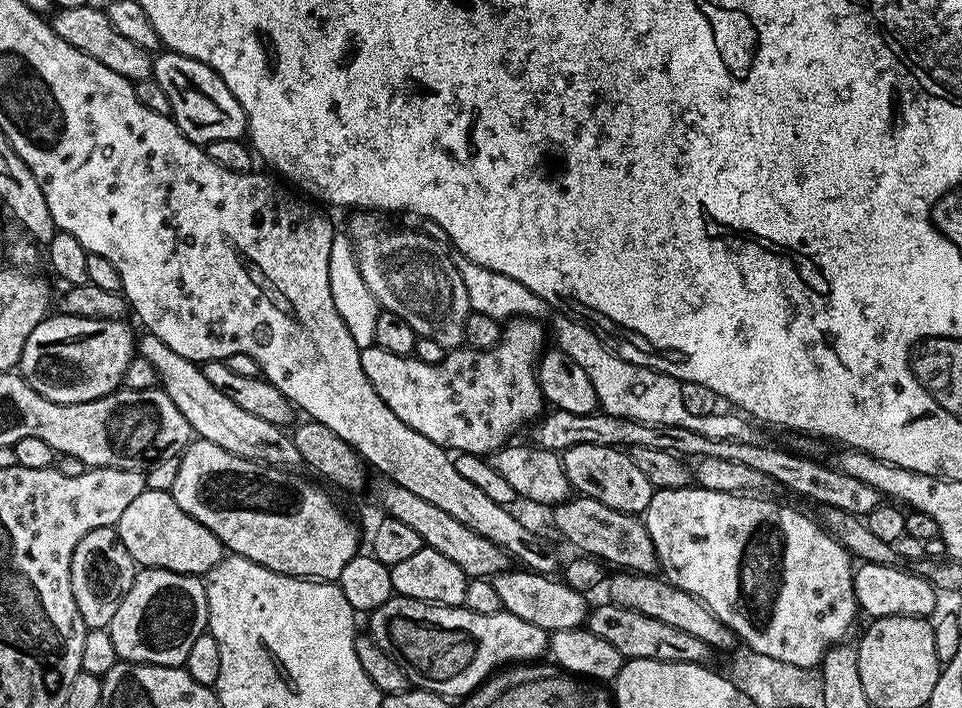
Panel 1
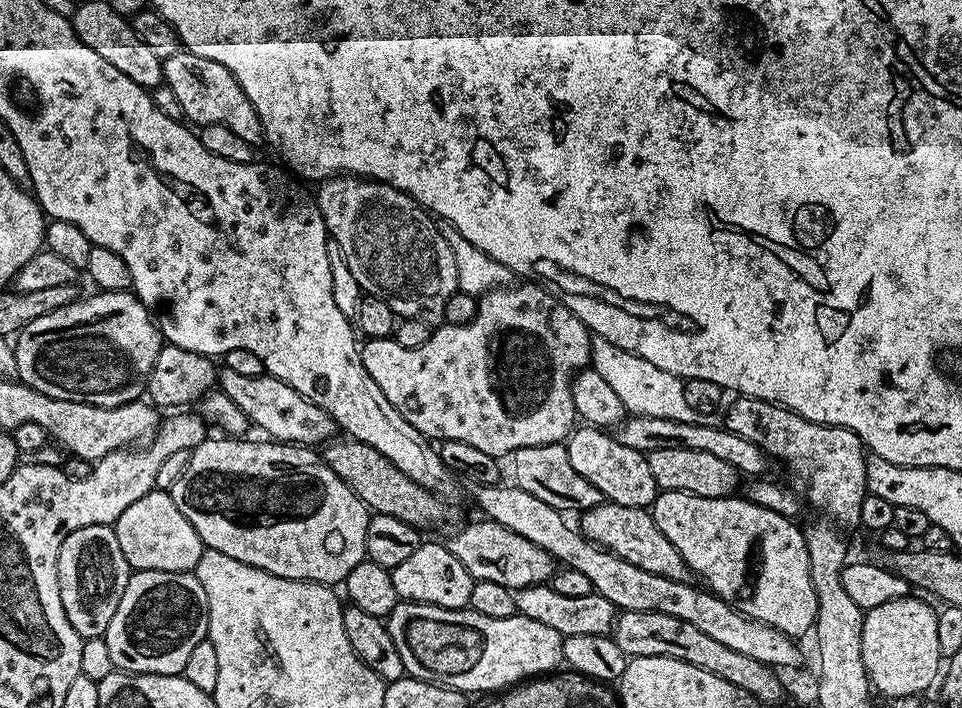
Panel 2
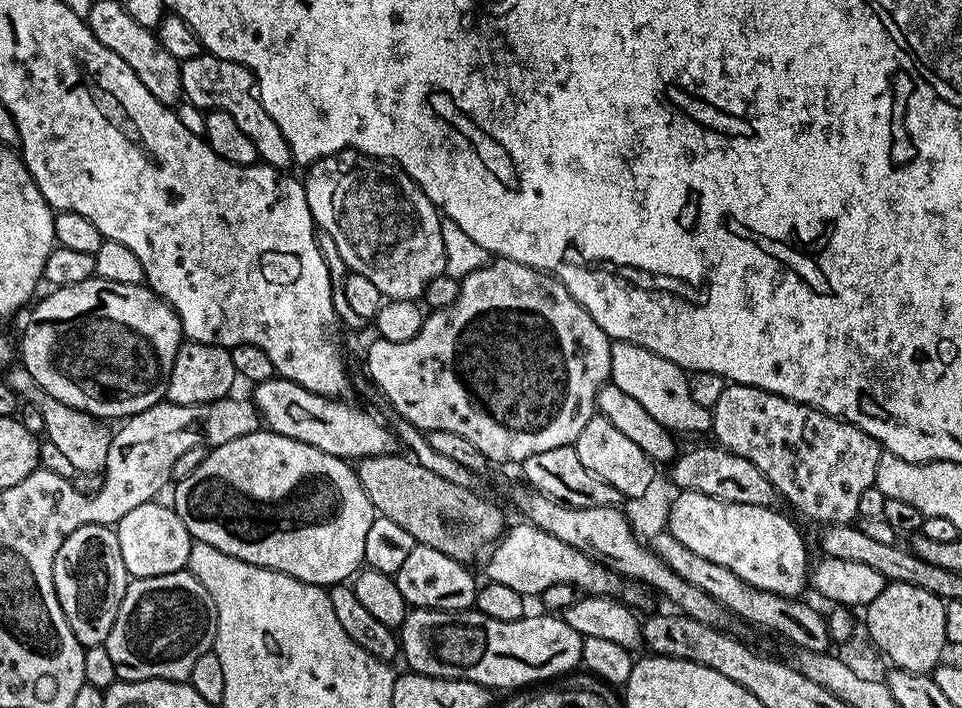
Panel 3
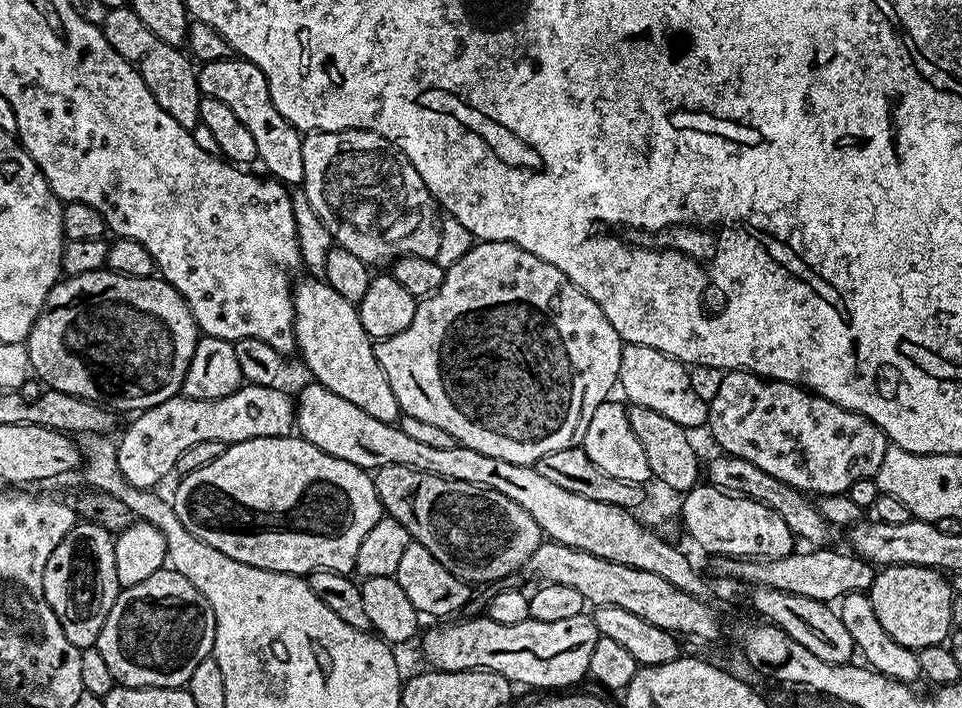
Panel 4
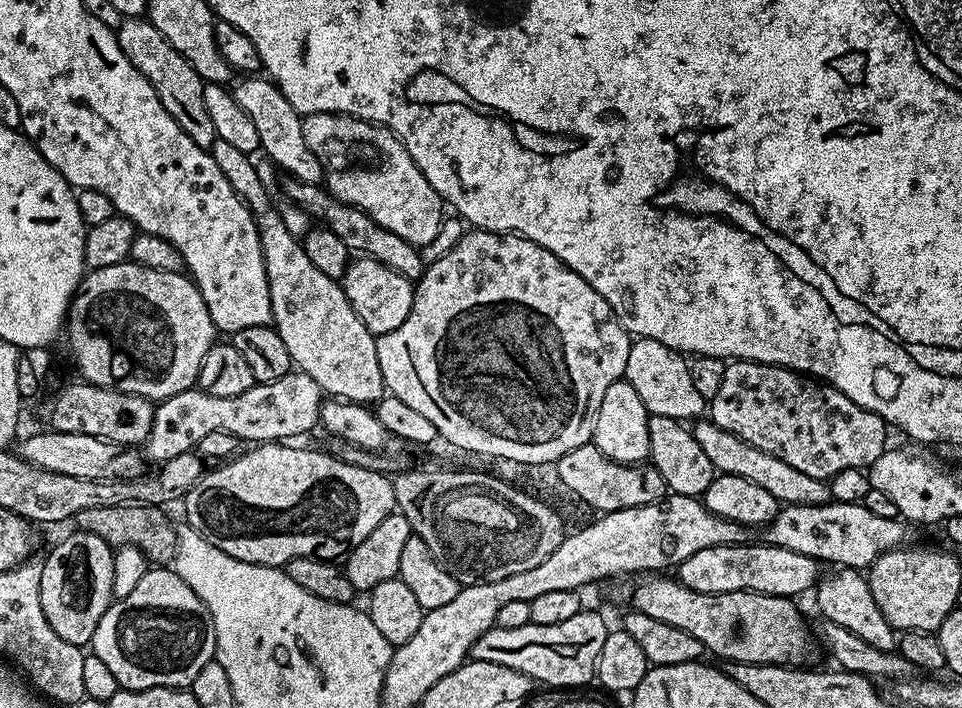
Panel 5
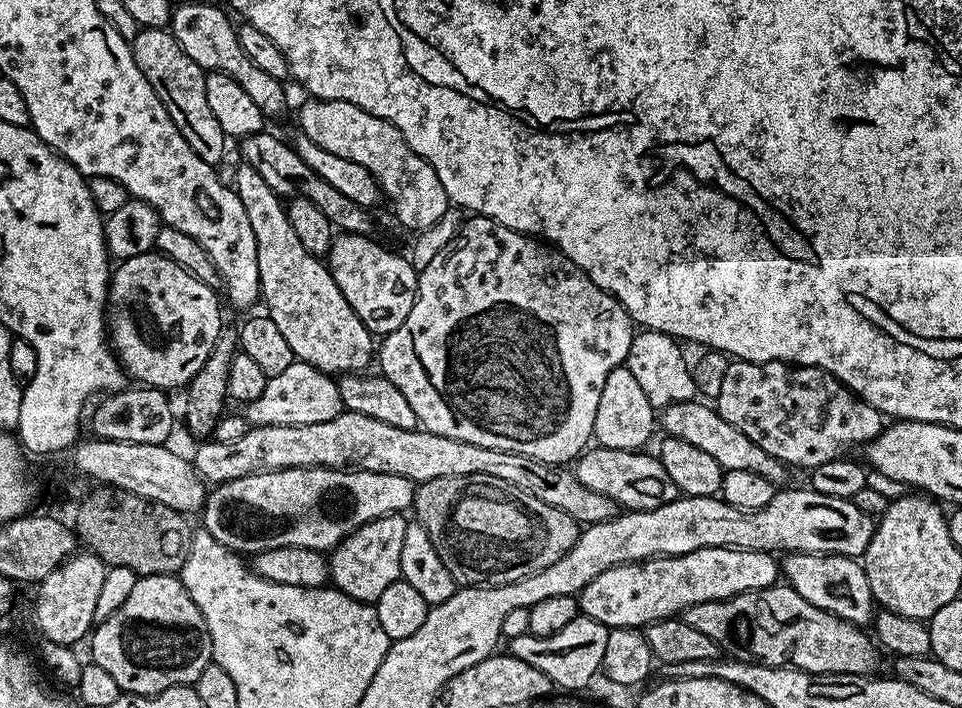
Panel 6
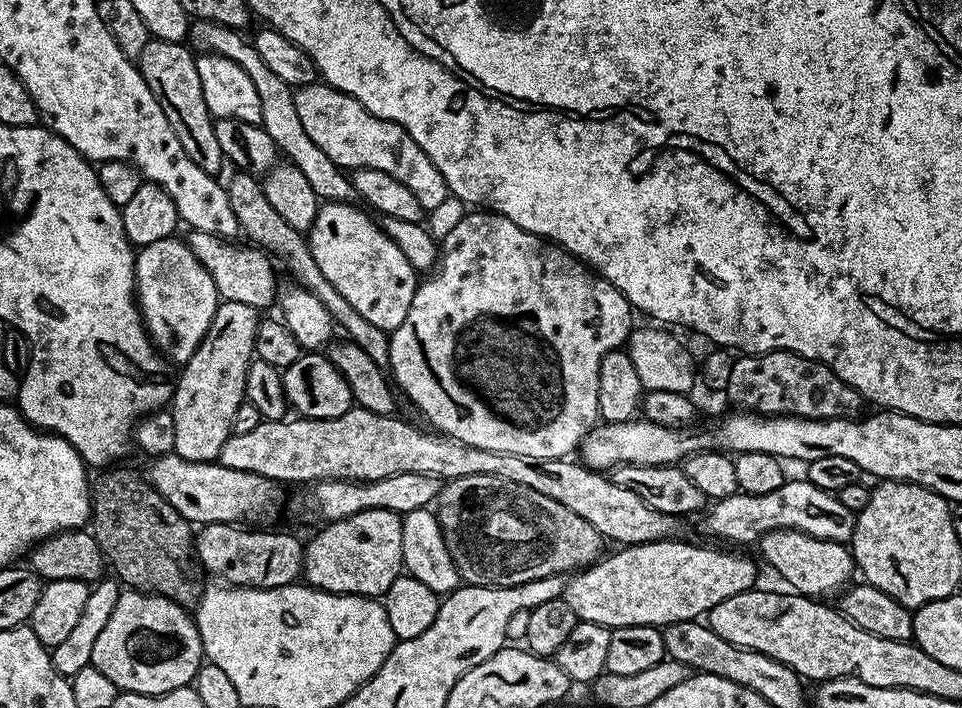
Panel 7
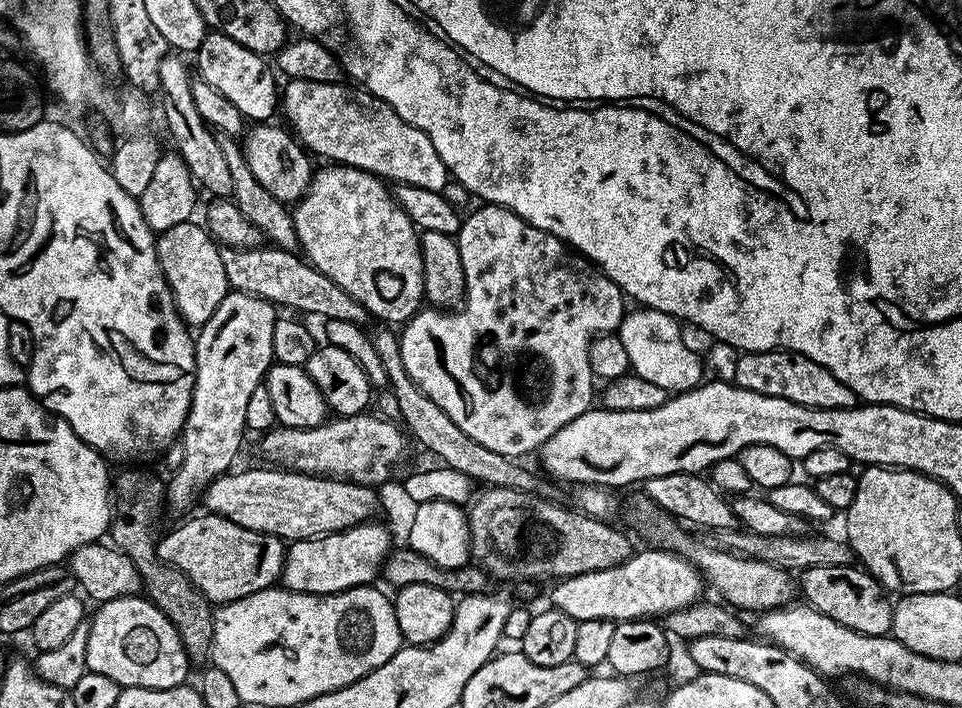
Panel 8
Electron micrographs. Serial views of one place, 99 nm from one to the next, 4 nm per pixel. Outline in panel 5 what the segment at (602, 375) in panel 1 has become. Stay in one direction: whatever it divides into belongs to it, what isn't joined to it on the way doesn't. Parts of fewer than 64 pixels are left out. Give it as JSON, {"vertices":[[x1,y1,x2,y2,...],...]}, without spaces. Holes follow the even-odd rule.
{"vertices":[[636,338,630,346,630,358,626,358,623,379,627,380,630,386,634,386,634,390,638,390,638,398,642,398,649,414,692,422,705,415,706,401,702,394,698,394,698,389,690,378,688,365,689,361,670,346]]}

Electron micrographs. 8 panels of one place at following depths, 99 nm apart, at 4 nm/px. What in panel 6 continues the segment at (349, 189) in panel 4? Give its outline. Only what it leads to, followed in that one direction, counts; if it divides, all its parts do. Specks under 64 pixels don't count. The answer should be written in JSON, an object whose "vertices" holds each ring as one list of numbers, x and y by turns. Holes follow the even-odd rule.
{"vertices":[[308,98,305,101,300,108,299,131,322,150,330,150,330,154,338,154,338,158,350,158,358,162,358,166,366,166,368,173,380,184,383,199,392,203,392,212,402,227,423,230,434,226,434,222,438,222,438,218,446,214,450,201,442,182,438,182,438,174,434,174,434,166,430,166,430,162,422,159,417,152,410,150,406,138,402,138,402,134,394,125,350,102,315,98]]}

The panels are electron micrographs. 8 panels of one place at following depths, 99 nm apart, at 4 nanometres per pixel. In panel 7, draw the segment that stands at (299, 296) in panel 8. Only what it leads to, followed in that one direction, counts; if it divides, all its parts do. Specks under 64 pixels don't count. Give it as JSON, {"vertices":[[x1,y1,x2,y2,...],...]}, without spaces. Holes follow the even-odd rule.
{"vertices":[[189,231,186,243,194,258,202,262,202,266,214,278,216,295,221,301,242,302,246,306,263,310,277,303,276,268,272,265,273,257,259,246,243,248,240,244,232,244,231,239,206,234,205,232]]}

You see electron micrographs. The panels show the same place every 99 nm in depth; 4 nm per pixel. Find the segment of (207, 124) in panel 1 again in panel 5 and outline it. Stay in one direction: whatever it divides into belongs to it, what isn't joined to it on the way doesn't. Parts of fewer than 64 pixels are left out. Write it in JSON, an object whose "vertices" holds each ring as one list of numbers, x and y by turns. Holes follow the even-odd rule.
{"vertices":[[248,74,237,79,231,85,230,91,234,102,238,102,238,106,246,110,250,122,254,122,263,155,272,160,281,173,311,184,320,184,325,179,324,165,316,157,314,150,306,146,306,138,302,138,301,113,296,112,294,106,290,106,290,102,271,79,260,74]]}

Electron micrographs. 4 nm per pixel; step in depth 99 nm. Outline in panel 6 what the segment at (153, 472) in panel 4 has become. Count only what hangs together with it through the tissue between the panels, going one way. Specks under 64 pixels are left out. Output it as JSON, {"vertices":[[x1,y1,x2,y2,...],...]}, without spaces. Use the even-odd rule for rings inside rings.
{"vertices":[[293,362,282,374,267,377,260,397,250,401,242,415,252,426,310,426,314,422,330,422,345,411,339,383,329,373,303,362]]}

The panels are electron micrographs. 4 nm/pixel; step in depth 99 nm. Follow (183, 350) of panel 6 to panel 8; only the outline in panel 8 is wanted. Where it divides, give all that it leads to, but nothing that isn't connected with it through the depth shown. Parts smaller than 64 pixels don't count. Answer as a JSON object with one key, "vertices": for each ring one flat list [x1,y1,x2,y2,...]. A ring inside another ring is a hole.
{"vertices":[[196,222,170,226,170,230,159,233,156,236,156,262,174,307,185,325,205,324,230,291,224,267,220,264,217,243]]}

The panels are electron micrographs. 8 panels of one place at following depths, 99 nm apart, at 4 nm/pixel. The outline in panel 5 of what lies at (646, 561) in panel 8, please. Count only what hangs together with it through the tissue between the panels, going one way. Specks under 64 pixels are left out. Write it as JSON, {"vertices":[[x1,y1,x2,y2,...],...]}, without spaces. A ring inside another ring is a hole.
{"vertices":[[745,542,723,544,698,550,698,554,690,554,690,558,678,566,678,579,690,590,698,590,702,594,761,592,771,596,800,598,807,588,808,591,815,589,818,583,816,568,818,561,806,554,798,554,767,542]]}

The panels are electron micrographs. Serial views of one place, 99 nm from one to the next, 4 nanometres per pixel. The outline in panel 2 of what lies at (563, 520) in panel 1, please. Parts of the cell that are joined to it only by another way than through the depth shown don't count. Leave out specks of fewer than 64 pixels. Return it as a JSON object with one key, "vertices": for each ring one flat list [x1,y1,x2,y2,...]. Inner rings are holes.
{"vertices":[[605,502,594,506,589,512,579,517,578,527,584,537,608,549,614,555,622,557,626,562,646,570,650,574,658,574,662,578,670,578,674,582,689,583,690,569,687,562,678,554,674,542,658,530,651,511,647,508,631,508]]}

